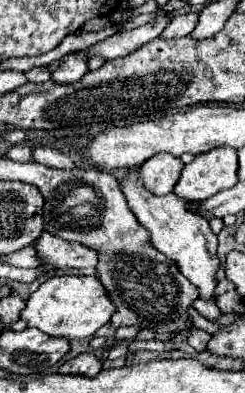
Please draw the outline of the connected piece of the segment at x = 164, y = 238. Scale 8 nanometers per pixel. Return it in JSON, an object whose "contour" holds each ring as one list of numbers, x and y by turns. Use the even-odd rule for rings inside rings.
{"contour":[[128,170,128,178,122,182,122,192,140,224,150,232,154,248,176,262,180,272,200,290,202,300,214,300,216,272,220,268,220,260,216,256,218,238,210,230,208,220,190,212,186,208,186,202,174,194,152,196,142,184,138,184,138,180,134,180,134,170]]}

